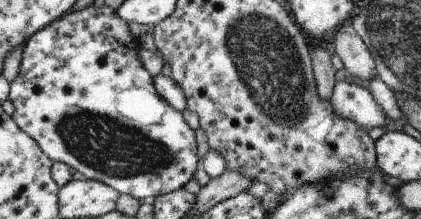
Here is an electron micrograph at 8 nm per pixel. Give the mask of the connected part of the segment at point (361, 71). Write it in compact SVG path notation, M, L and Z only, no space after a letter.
M338 32L332 42L332 53L339 55L347 74L357 81L371 81L376 74L373 56L359 36Z

